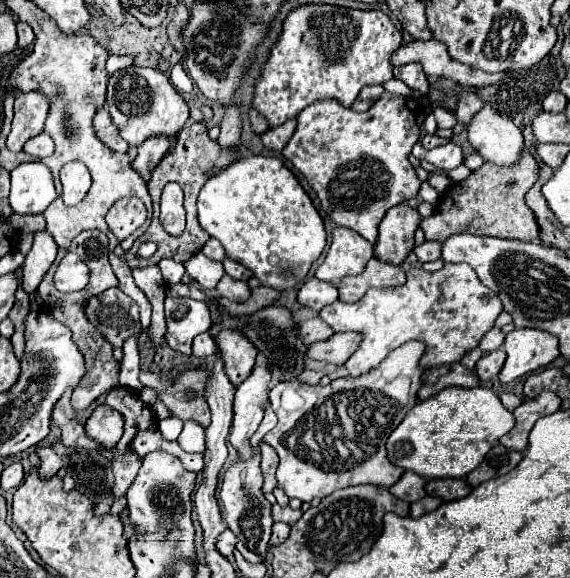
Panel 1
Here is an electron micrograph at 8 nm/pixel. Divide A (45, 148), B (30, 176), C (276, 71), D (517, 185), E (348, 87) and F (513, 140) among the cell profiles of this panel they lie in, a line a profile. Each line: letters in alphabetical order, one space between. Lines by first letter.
A
B
C E
D
F

